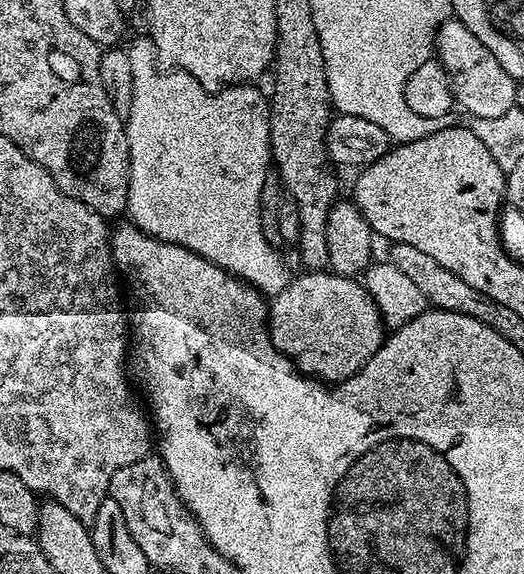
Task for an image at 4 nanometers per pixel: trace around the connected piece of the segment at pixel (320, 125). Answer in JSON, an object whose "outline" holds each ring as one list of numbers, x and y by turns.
{"outline":[[310,21,280,22,275,42,274,71,275,84,269,90,271,161,274,170,279,170,279,179,287,186,288,193,295,198,295,207,299,210,299,259,304,263,302,266,307,269,323,269,327,267,329,257,329,245,325,242,325,221,329,219,329,209,340,195,339,179,335,176,337,167,327,152,327,126,331,124,333,108,325,77,325,57,321,57,321,41,317,41,317,29]]}

